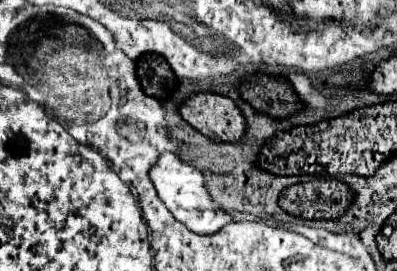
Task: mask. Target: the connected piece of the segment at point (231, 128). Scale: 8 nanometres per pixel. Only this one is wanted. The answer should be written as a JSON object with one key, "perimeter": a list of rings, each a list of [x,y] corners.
{"perimeter":[[[199,92],[179,106],[181,118],[211,140],[237,142],[245,132],[245,118],[231,98]]]}

